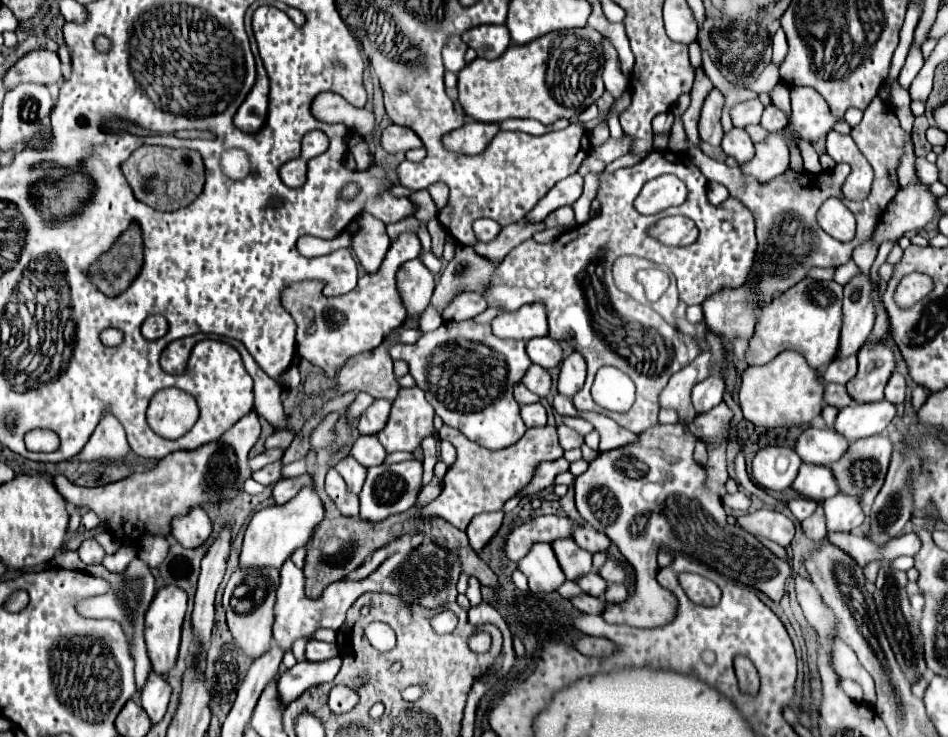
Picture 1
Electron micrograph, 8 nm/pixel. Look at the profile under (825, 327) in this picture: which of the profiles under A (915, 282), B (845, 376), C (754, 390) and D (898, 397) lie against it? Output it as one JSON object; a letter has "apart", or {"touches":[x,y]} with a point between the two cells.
{"A":"apart","B":{"touches":[828,365]},"C":{"touches":[787,350]},"D":"apart"}

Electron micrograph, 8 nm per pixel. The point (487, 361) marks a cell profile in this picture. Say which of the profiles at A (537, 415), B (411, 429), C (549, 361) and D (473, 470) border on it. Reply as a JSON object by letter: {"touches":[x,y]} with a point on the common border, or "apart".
{"A":{"touches":[522,417]},"B":{"touches":[426,398]},"C":{"touches":[527,354]},"D":{"touches":[481,444]}}

